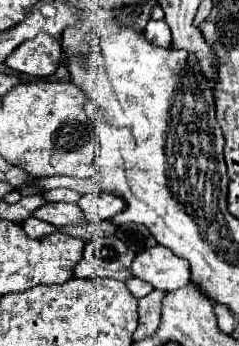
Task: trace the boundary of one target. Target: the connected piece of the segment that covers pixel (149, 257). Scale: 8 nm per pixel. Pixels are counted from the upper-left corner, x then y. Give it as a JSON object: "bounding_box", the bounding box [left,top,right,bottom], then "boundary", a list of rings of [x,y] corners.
{"bounding_box":[132,244,190,290],"boundary":[[[160,244],[142,250],[132,262],[132,272],[136,278],[146,280],[160,290],[174,290],[176,286],[190,284],[188,262]]]}

